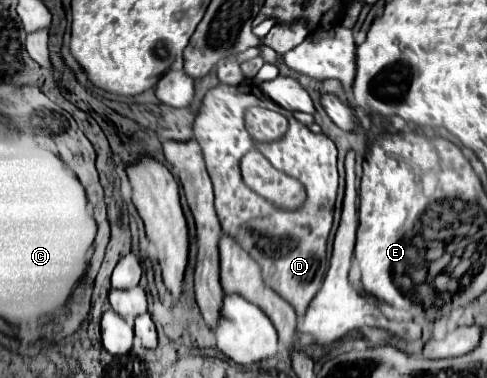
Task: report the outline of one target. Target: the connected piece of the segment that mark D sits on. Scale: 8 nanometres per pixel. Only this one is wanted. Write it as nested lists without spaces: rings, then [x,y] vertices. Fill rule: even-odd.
[[[243,82],[239,86],[219,84],[211,88],[195,118],[195,140],[203,150],[205,166],[215,188],[215,210],[225,234],[235,238],[243,250],[261,266],[263,282],[285,298],[301,316],[311,298],[323,284],[329,262],[325,254],[327,238],[333,224],[333,206],[337,198],[337,148],[325,134],[313,134],[307,126],[299,124],[291,112],[267,98],[259,86]],[[249,106],[263,106],[281,112],[289,118],[289,130],[281,140],[257,144],[259,152],[281,172],[297,178],[305,192],[305,204],[299,210],[283,210],[273,202],[249,192],[241,178],[239,162],[249,152],[249,132],[245,128],[245,112]],[[259,238],[295,238],[295,240],[259,240]]]

